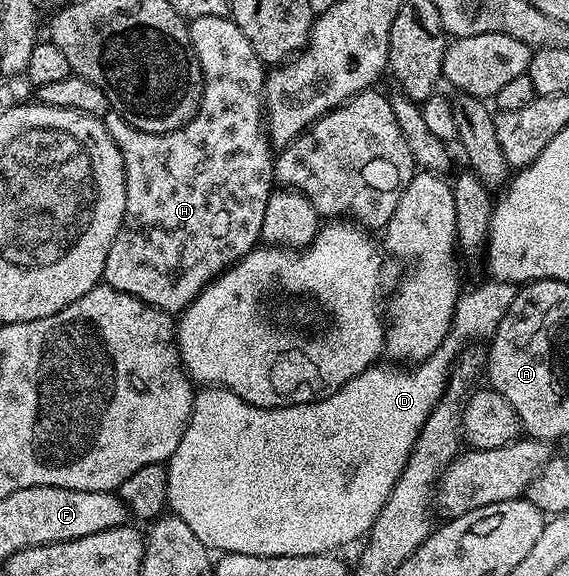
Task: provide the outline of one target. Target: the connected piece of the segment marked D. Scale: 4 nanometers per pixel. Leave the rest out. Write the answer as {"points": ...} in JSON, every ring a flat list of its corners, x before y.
{"points":[[487,279,487,284,474,288,471,292,463,291,459,295,452,322,448,334,444,334,444,342,436,346,436,350,427,360,415,363,413,366,390,366,394,368,378,368,371,366,354,376,343,388,336,390,323,400,317,400,311,404,297,404,287,408,257,408,244,398,240,398,234,392,221,386,206,386,195,395,192,414,188,426,184,430,184,438,180,438,180,446,170,455,165,465,167,472,167,498,168,508,173,515,178,516,200,538,200,542,211,550,221,550,223,553,235,552,236,554,252,554,253,556,315,556,321,552,330,554,341,544,350,544,353,540,361,541,370,531,370,527,376,522,384,502,392,494,400,478,404,466,408,462,410,452,414,449,418,435,424,422,432,414,432,410,440,403,442,396,446,393,446,386,450,382,452,369,456,361,462,355,469,340,482,340,494,335,496,326,500,326,500,318,508,314,508,306,512,306,512,298,516,298,518,288,509,284,507,280]]}

